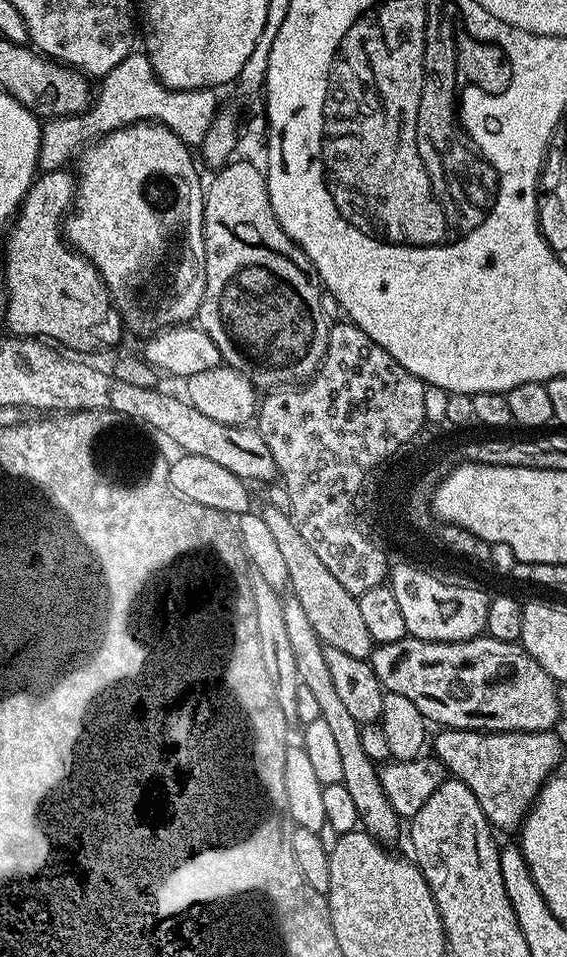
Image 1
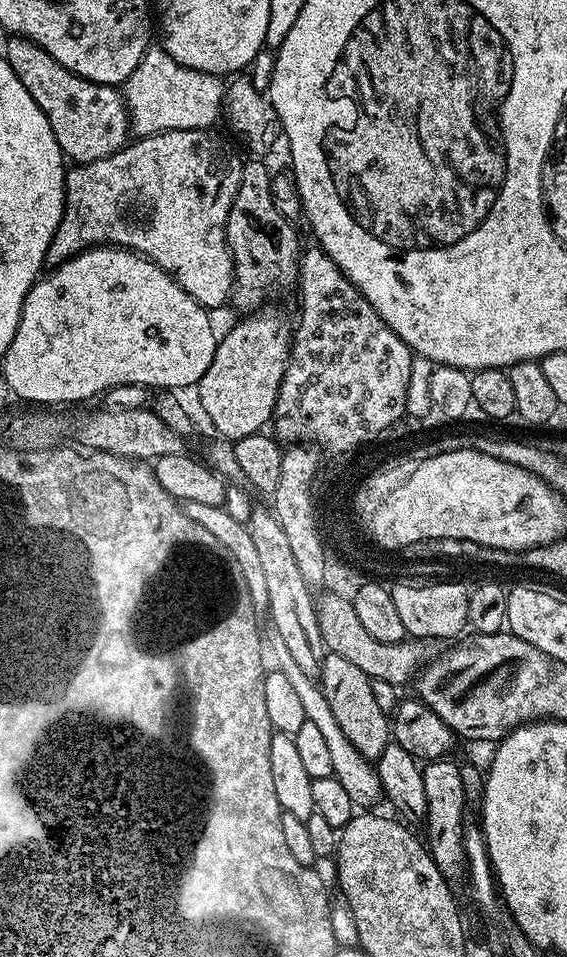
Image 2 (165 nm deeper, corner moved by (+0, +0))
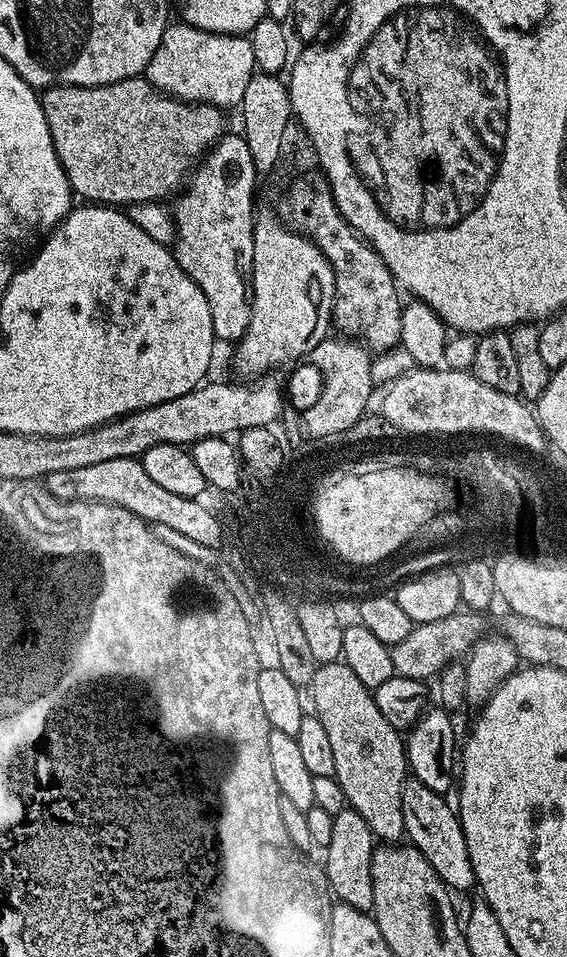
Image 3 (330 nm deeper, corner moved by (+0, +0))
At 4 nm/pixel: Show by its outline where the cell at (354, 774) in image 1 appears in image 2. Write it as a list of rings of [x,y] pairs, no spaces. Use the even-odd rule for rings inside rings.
[[[253,507],[247,525],[262,565],[263,577],[266,581],[268,616],[272,618],[279,636],[277,639],[286,646],[302,670],[309,674],[319,673],[321,656],[326,649],[321,641],[320,626],[317,624],[317,607],[314,598],[312,600],[310,596],[311,589],[298,569],[284,530],[269,507]]]

